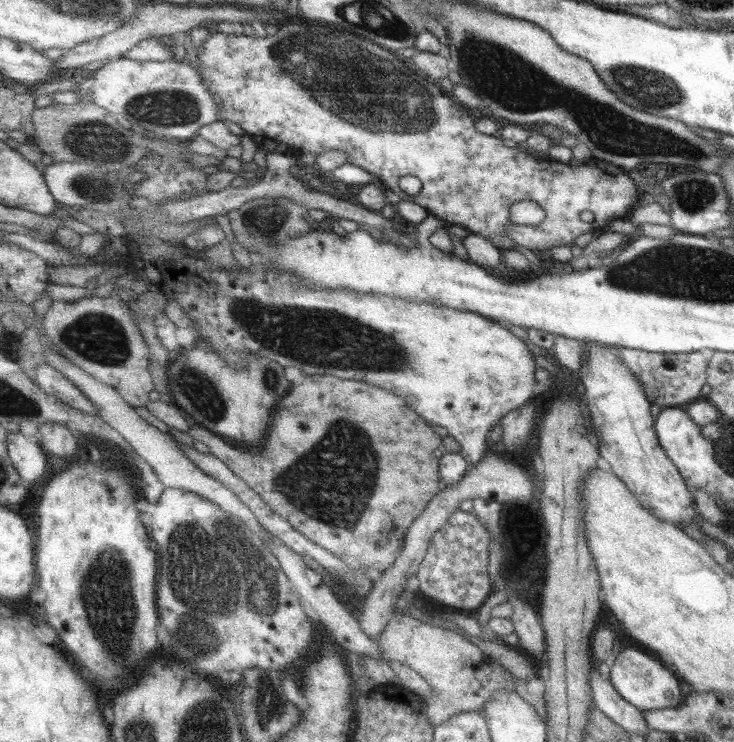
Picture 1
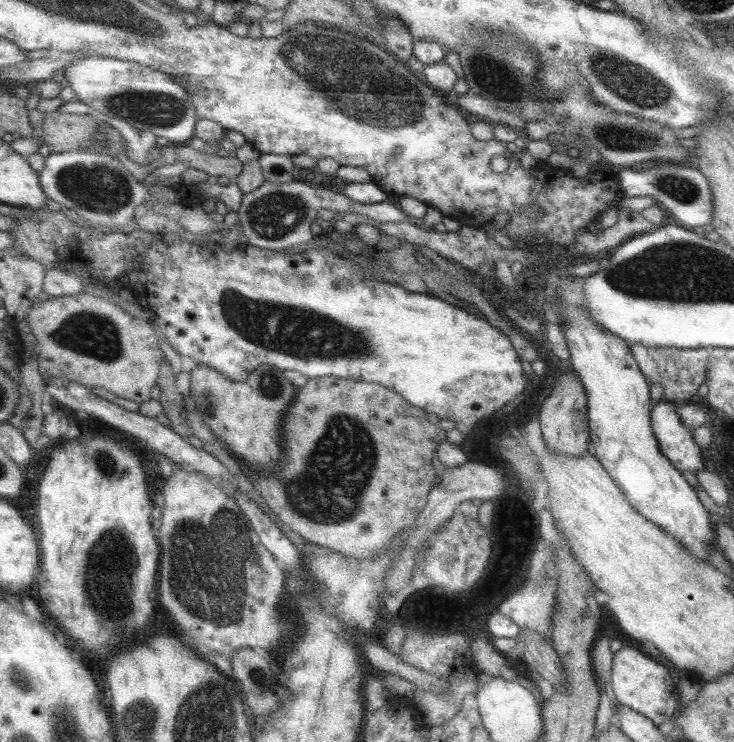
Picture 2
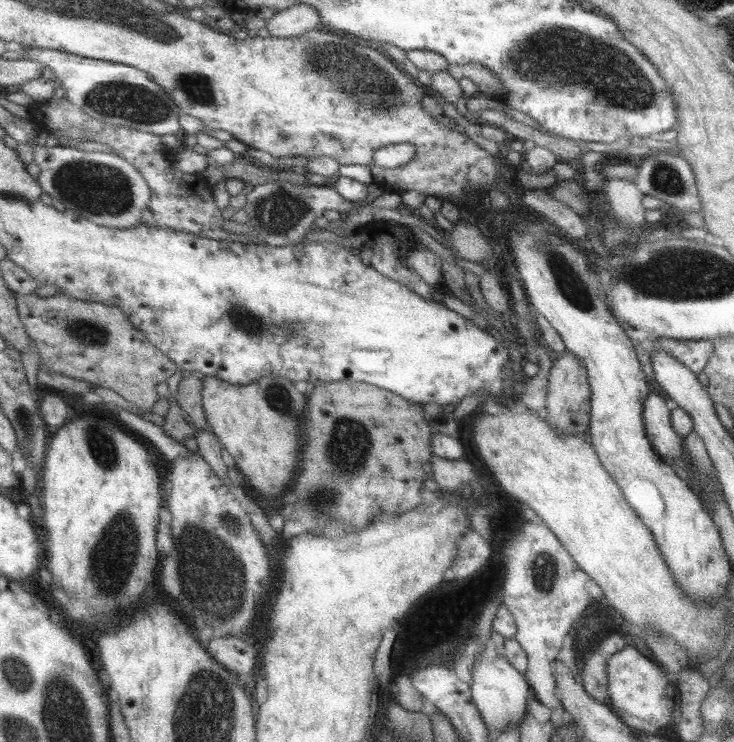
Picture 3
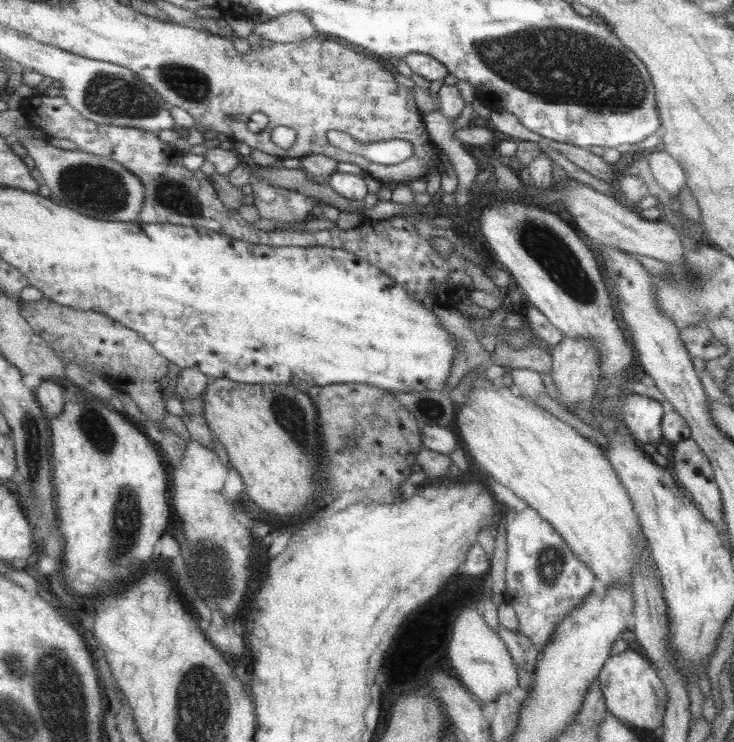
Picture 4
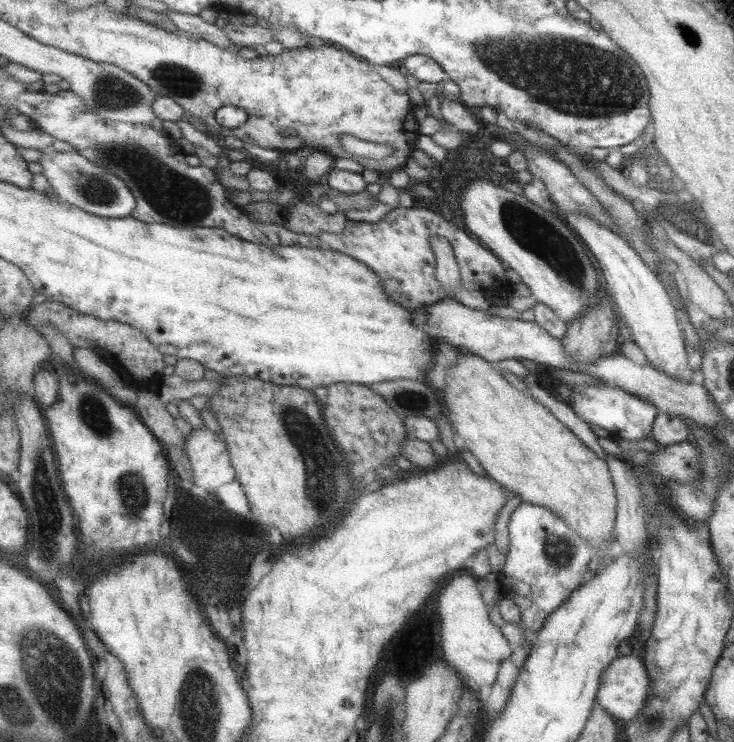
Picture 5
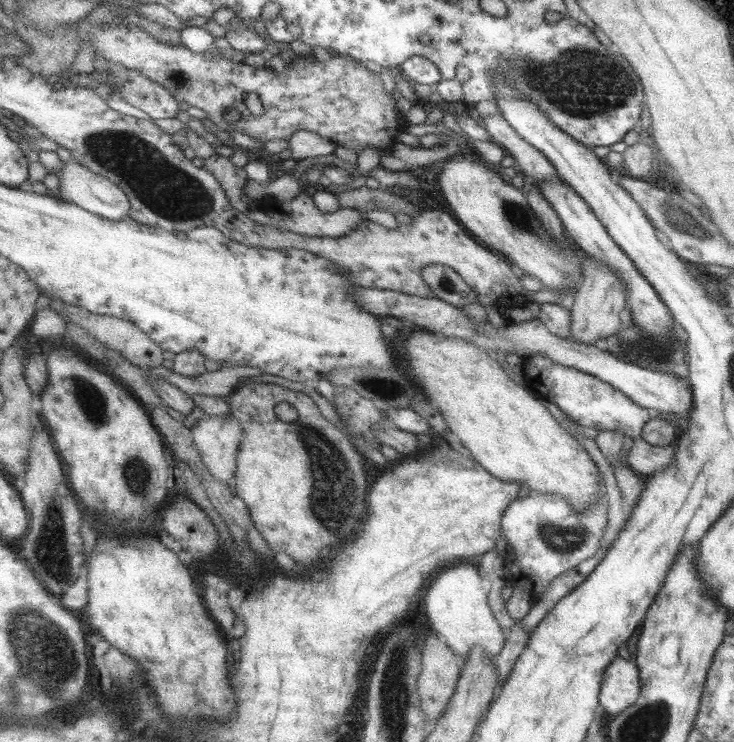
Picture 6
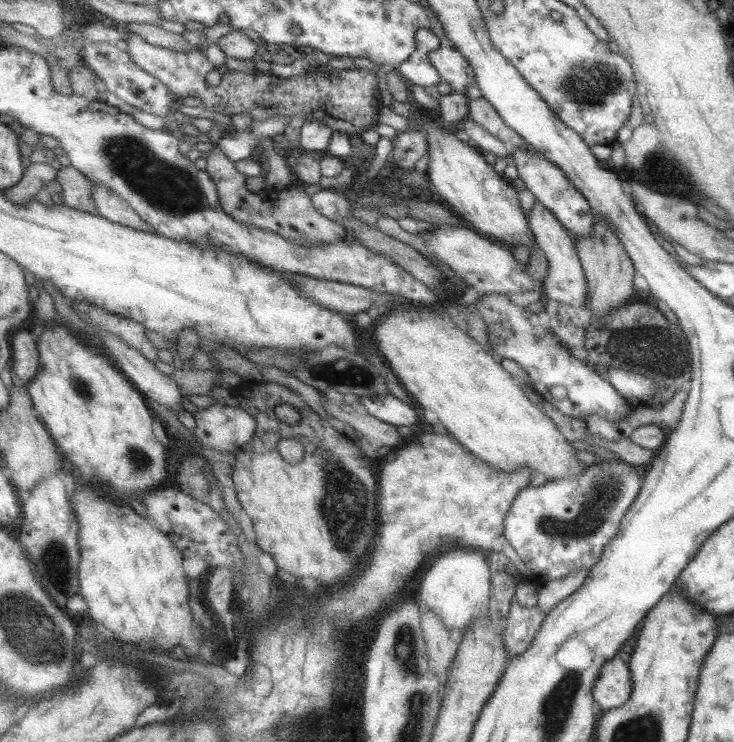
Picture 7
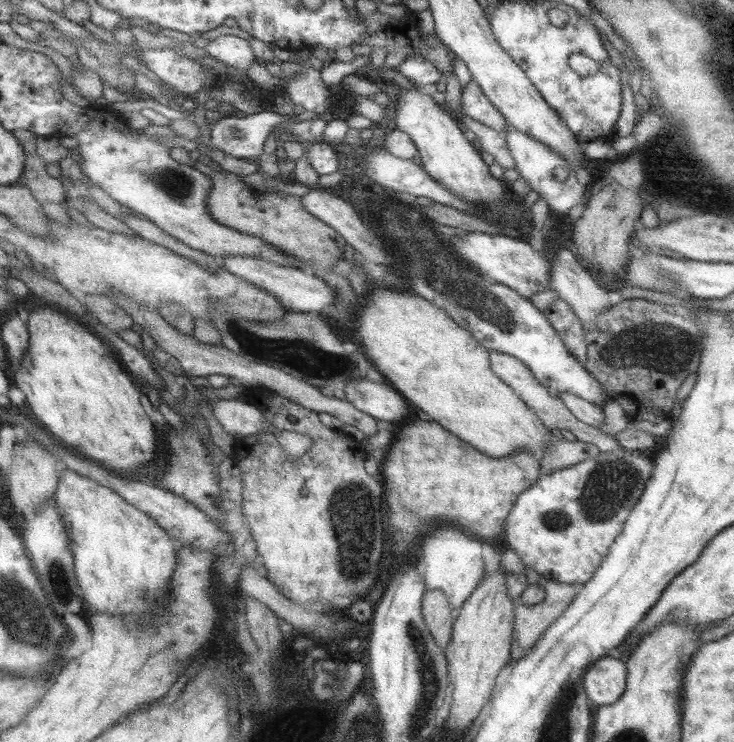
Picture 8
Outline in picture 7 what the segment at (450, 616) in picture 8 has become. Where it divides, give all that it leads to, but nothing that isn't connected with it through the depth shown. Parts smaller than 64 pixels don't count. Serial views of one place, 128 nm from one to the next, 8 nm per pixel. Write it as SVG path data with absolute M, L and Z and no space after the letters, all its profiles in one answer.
M424 608L422 613L422 627L427 639L432 669L445 684L448 677L446 668L454 663L462 636L458 630L448 629L437 612L429 608Z

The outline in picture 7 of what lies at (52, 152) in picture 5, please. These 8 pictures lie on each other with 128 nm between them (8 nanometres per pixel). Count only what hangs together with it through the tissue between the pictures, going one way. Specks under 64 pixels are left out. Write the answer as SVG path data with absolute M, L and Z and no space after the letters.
M94 185L94 201L101 216L108 218L111 222L151 234L159 233L154 226L143 220L126 200L106 186Z

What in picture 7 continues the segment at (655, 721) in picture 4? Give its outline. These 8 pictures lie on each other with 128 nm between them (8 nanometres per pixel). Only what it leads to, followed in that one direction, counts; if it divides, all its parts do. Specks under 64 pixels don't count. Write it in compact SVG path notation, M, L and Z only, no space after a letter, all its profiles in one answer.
M618 656L605 662L595 680L592 697L603 712L619 708L632 694L631 671L625 659Z

